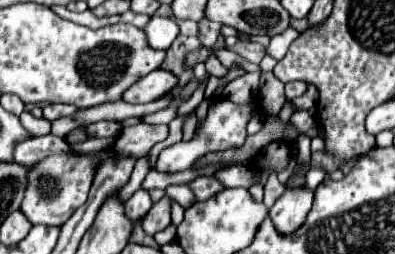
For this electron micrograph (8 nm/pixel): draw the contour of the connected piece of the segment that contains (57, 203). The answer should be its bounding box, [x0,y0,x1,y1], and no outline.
[21,157,95,225]

